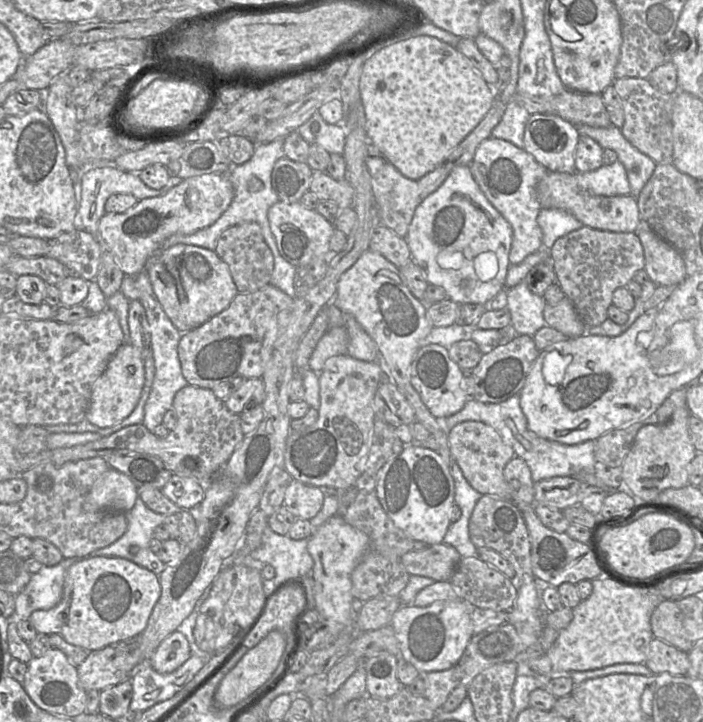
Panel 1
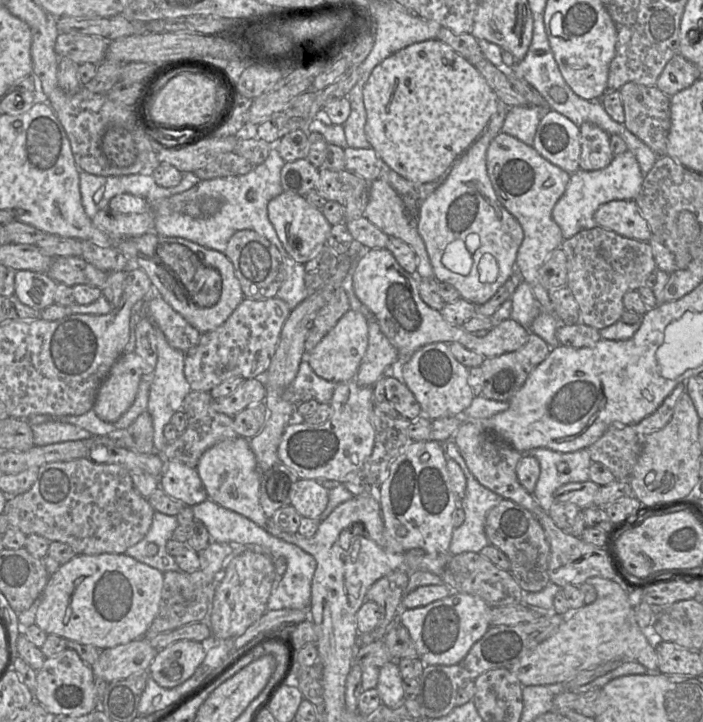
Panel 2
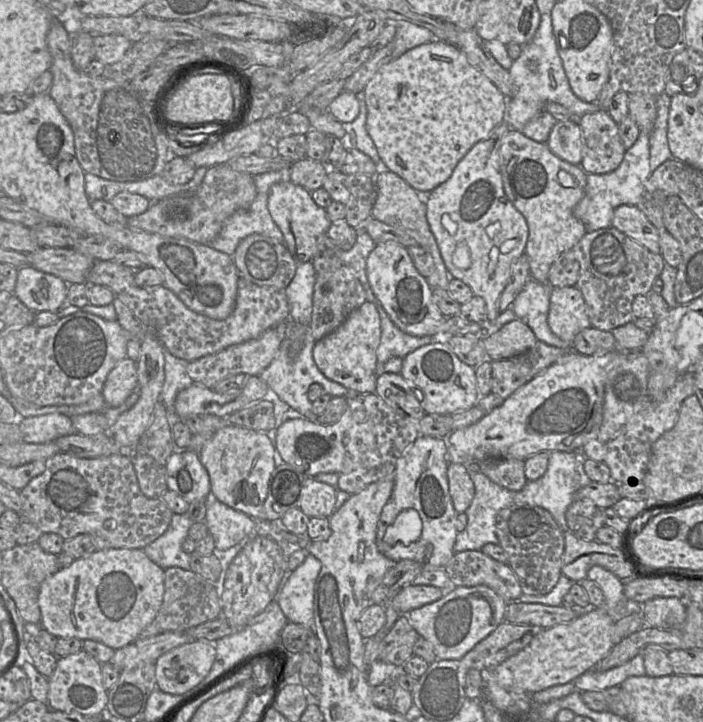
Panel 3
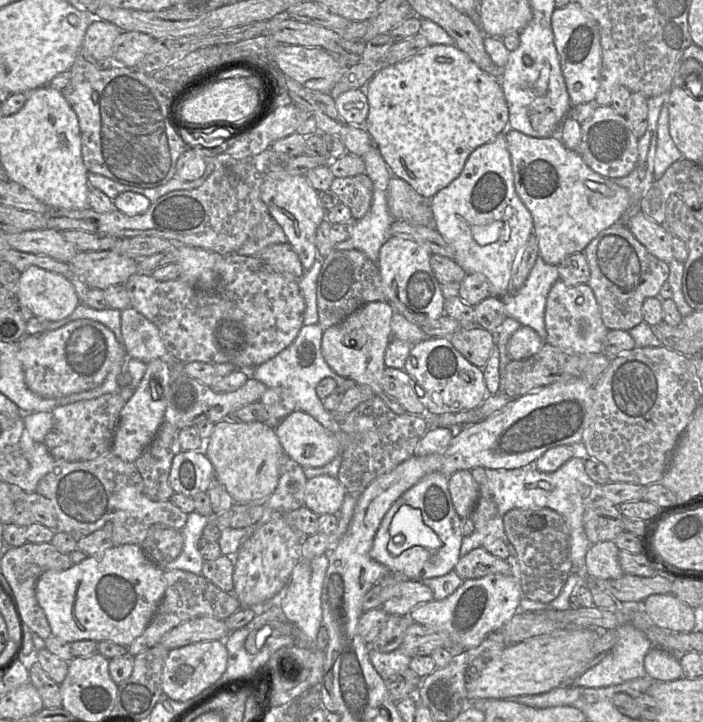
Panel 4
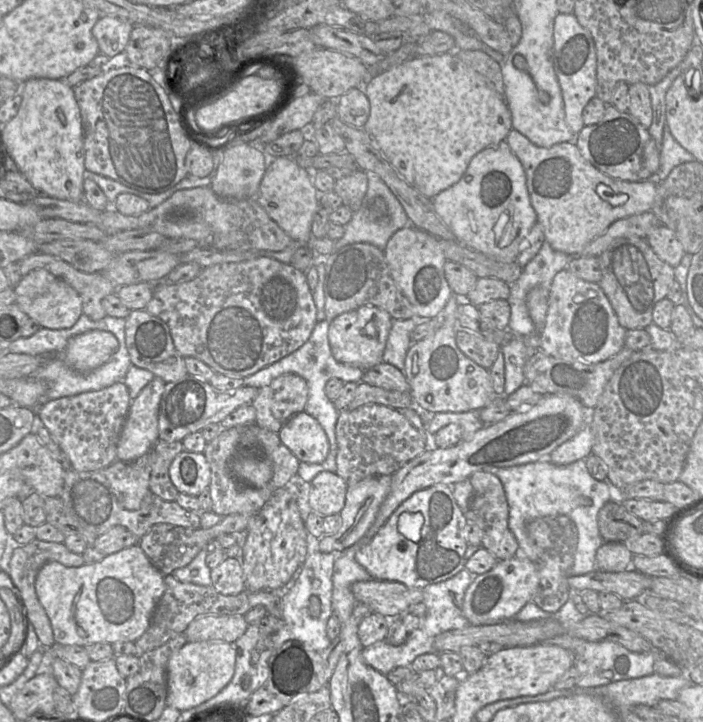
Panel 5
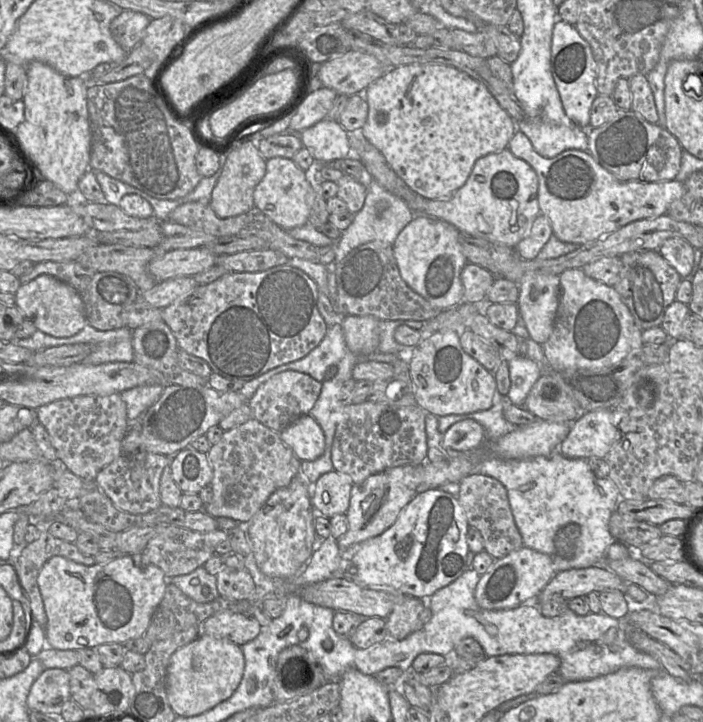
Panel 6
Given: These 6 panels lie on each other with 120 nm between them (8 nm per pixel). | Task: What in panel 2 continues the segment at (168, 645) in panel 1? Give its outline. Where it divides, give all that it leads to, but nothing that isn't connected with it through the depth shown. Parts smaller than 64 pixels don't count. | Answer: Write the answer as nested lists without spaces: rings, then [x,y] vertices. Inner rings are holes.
[[[180,640],[158,651],[150,664],[151,678],[163,688],[174,688],[188,680],[205,659],[207,643]]]

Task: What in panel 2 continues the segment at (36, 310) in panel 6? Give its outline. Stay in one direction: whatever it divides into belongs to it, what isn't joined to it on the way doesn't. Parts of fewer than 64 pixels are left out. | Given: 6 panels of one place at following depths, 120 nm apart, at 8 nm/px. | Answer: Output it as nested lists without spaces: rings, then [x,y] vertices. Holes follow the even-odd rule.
[[[18,270],[15,273],[15,293],[18,299],[33,309],[43,311],[54,304],[57,282],[46,273]]]

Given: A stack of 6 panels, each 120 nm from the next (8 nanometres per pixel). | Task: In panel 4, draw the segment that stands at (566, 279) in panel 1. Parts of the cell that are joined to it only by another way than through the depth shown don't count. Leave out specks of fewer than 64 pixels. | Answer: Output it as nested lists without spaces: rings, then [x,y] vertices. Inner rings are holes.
[[[626,218],[600,232],[582,251],[590,268],[588,285],[592,289],[600,308],[604,325],[609,330],[629,331],[643,321],[642,304],[649,297],[657,297],[660,288],[667,280],[669,266],[663,260],[652,255],[646,247],[636,239],[626,226]]]

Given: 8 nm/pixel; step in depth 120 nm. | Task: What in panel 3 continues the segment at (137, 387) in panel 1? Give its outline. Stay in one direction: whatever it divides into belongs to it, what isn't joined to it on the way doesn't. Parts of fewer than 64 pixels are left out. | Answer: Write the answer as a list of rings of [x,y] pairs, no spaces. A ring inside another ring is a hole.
[[[126,357],[110,371],[101,394],[108,406],[118,407],[137,387],[136,362]]]

